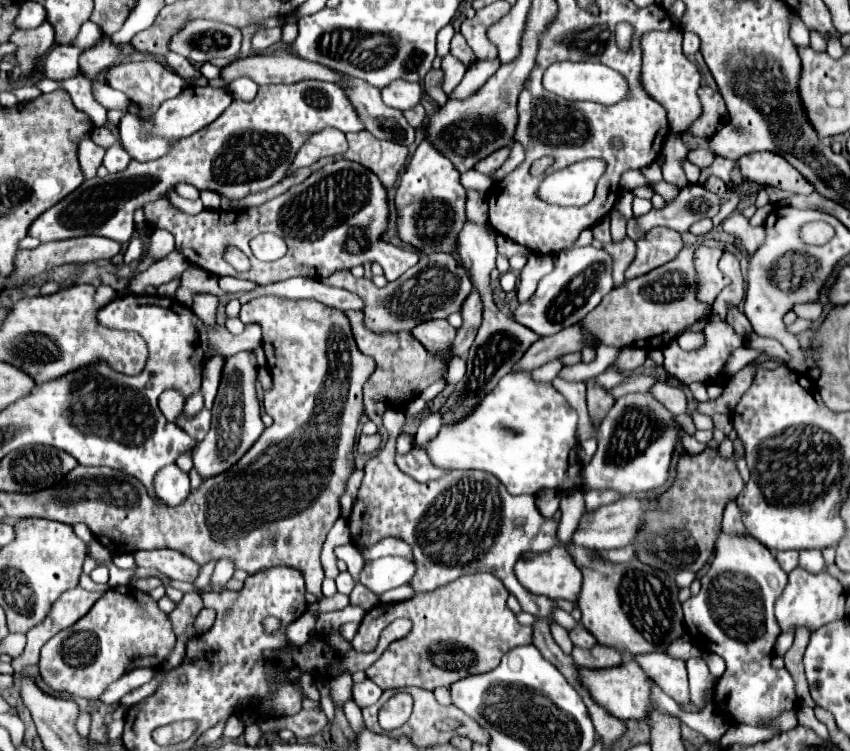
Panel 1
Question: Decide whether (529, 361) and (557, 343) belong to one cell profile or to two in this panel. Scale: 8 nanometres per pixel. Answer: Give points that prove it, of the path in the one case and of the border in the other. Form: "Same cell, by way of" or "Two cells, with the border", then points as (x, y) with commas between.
Same cell, by way of (534, 360)

